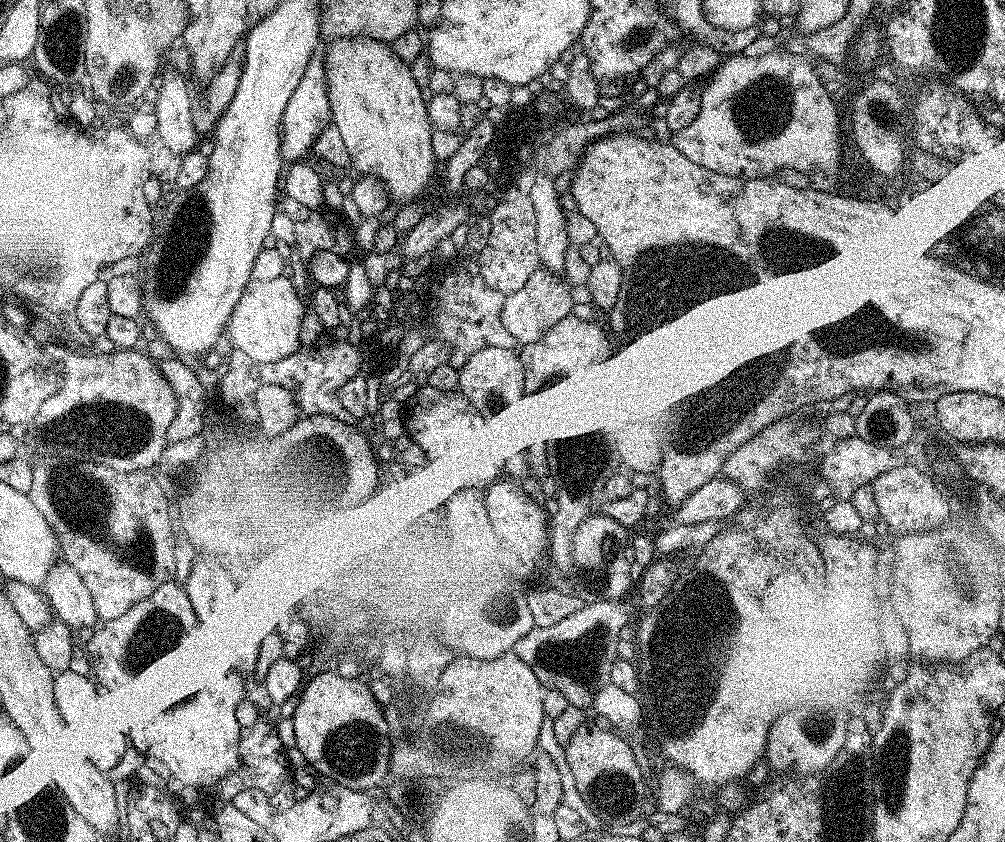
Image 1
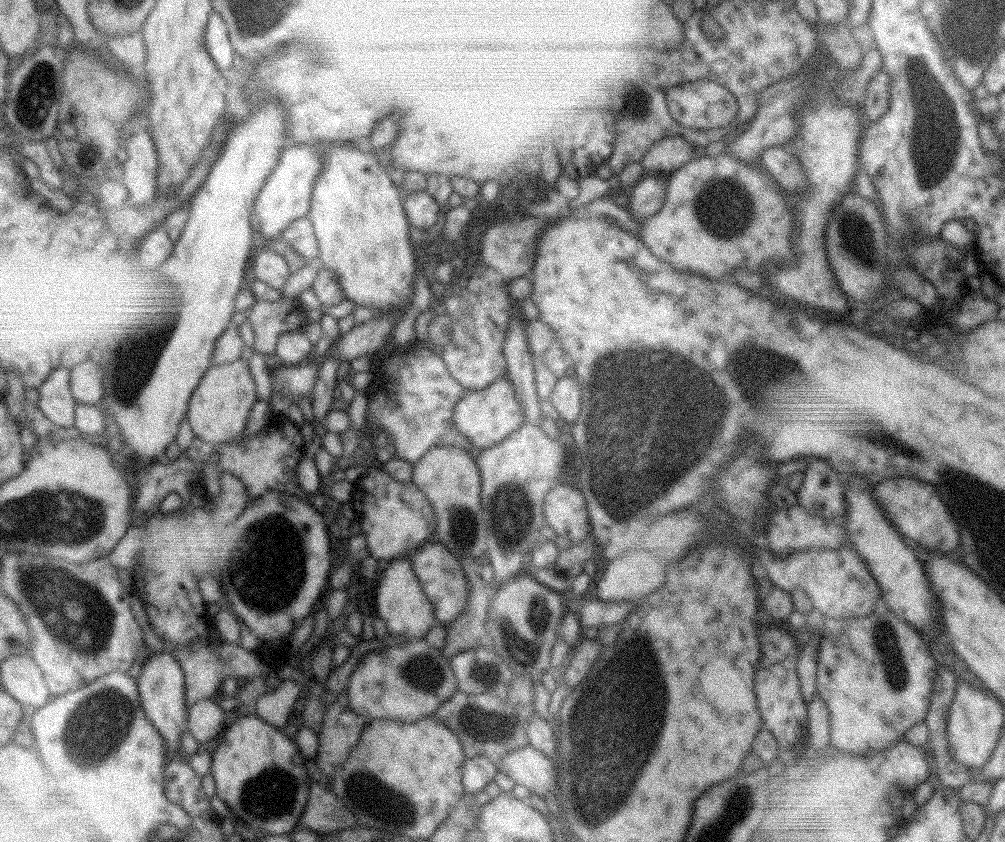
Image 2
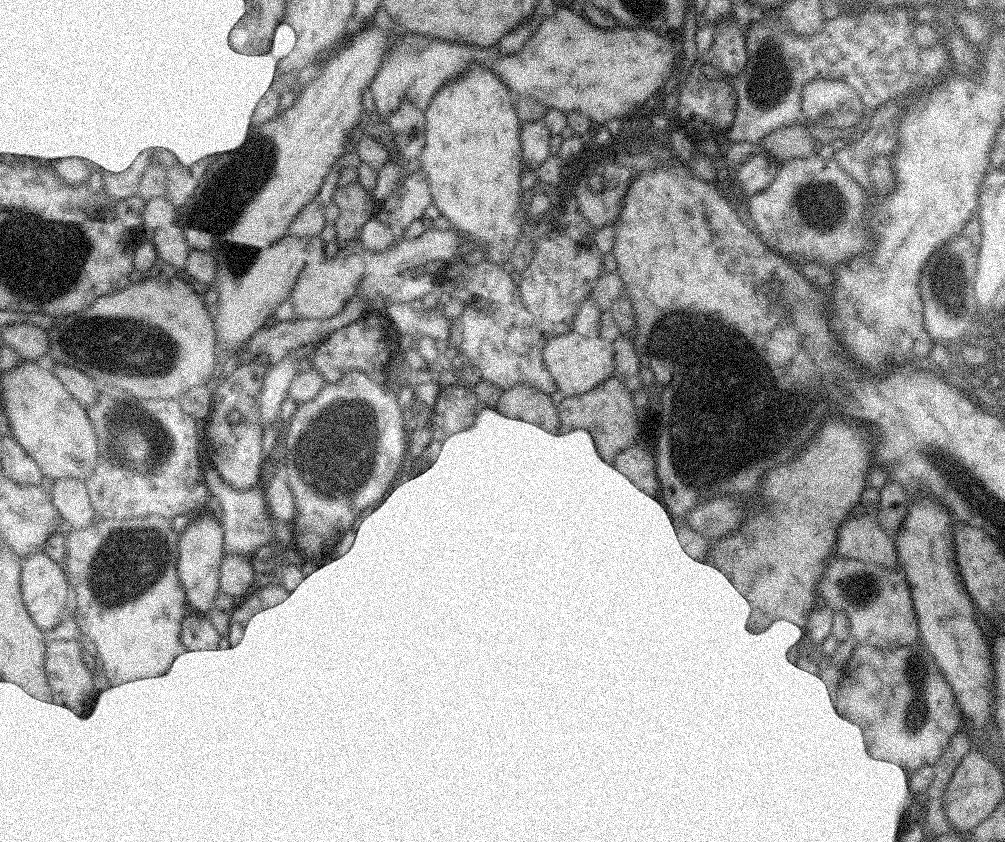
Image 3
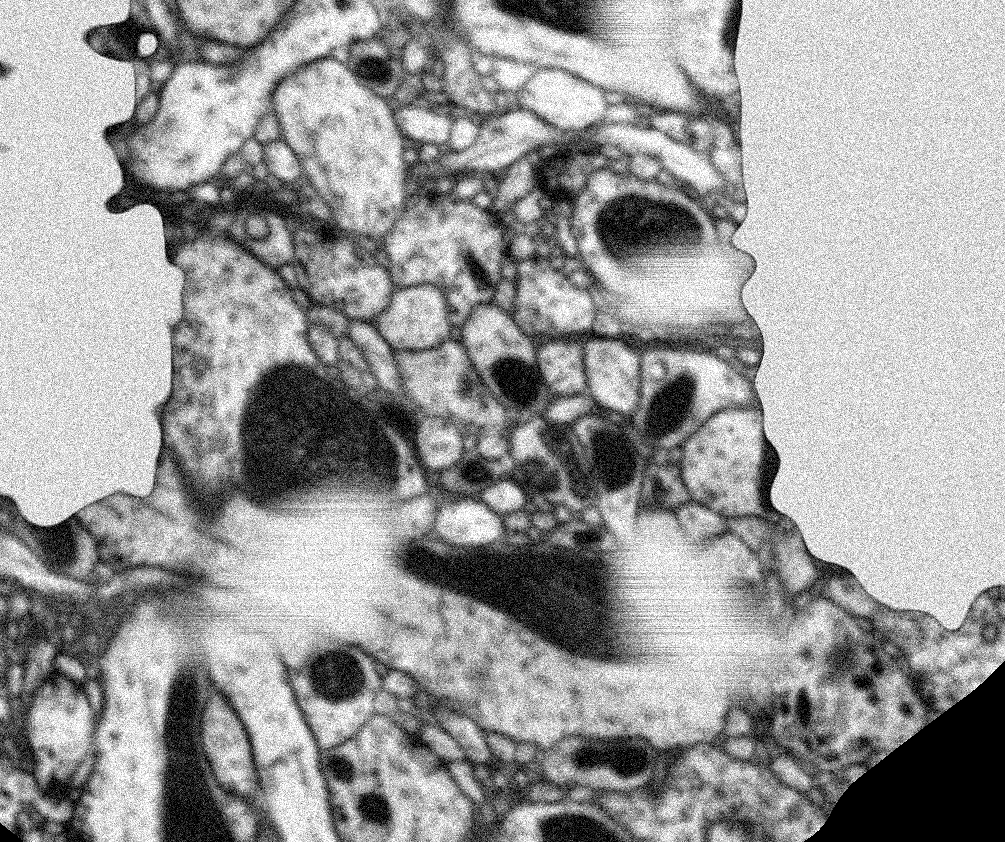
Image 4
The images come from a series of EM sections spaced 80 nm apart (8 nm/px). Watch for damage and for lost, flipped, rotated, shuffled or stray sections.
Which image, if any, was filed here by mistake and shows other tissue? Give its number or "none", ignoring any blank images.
none

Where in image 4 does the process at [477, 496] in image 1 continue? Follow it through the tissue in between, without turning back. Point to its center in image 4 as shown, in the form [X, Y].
[611, 368]

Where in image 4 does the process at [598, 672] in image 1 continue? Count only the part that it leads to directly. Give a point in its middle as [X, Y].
[662, 489]

